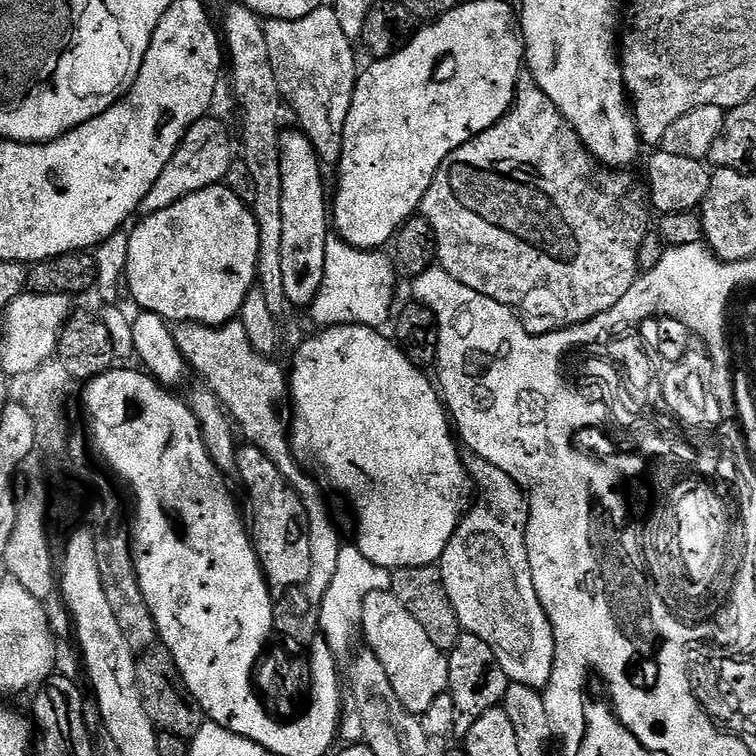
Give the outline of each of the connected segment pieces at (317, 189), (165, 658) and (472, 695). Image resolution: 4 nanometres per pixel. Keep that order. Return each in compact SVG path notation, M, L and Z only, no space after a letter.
M299 130L285 131L280 137L282 174L282 273L285 298L294 309L311 309L314 298L322 286L326 266L326 242L330 235L330 200L324 197L324 172L320 155L314 150L310 138Z
M152 646L141 651L136 661L136 681L142 698L142 706L161 733L169 732L172 736L191 738L200 733L201 726L206 723L202 706L190 694L174 658L163 646Z
M464 634L448 656L448 669L448 692L456 707L455 735L462 738L470 730L470 726L474 726L478 718L482 718L482 714L505 703L504 695L507 694L508 688L510 689L508 668L502 663L497 652L482 638Z

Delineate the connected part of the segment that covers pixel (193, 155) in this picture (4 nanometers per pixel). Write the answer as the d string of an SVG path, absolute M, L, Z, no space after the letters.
M212 119L195 120L189 126L188 133L185 134L176 153L170 158L166 170L162 170L158 182L154 182L154 186L150 186L150 194L146 194L146 198L140 203L139 211L141 213L161 212L166 210L166 206L174 206L174 202L178 202L198 190L206 190L223 181L234 159L232 136L222 121Z

